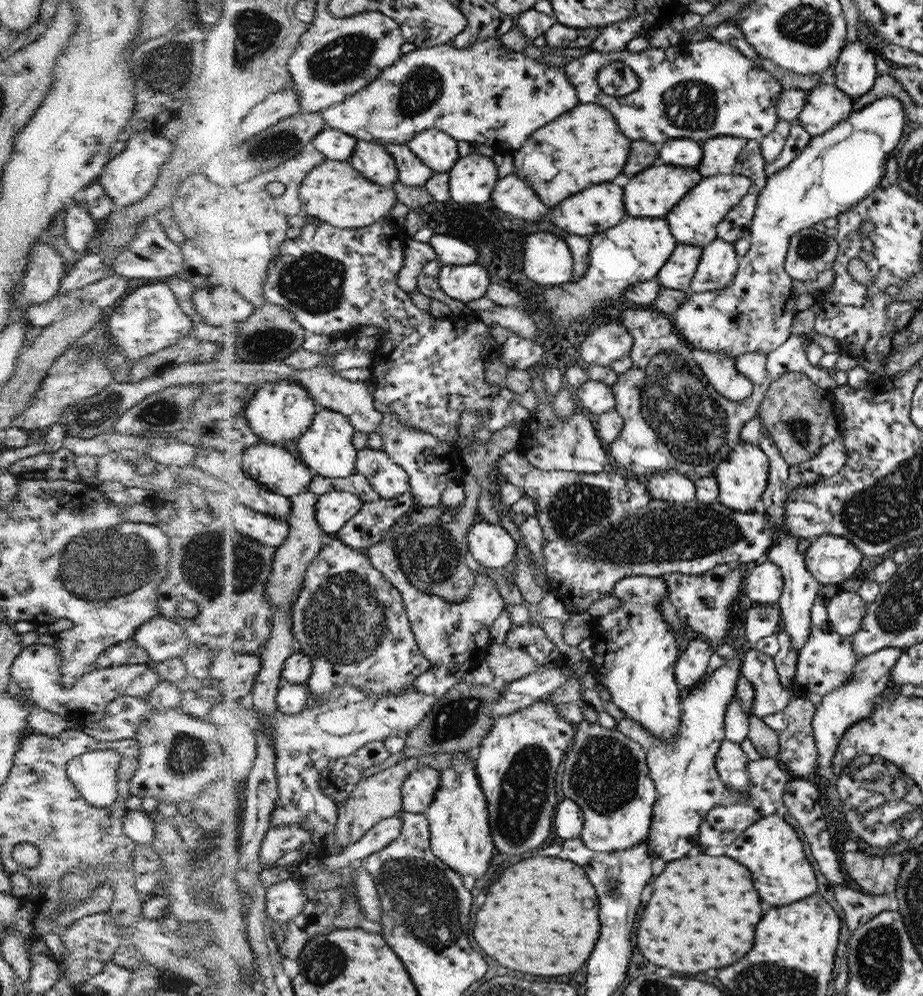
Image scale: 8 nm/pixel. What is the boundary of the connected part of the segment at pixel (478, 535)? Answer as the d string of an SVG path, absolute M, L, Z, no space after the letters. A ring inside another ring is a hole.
M487 521L473 524L468 533L471 546L470 559L486 568L500 569L508 565L516 554L517 544L504 527Z

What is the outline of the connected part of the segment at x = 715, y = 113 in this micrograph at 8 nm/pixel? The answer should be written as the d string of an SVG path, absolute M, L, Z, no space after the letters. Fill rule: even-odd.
M710 37L706 41L682 41L678 45L668 46L664 49L655 49L652 47L636 53L632 53L627 51L627 49L624 49L623 51L607 53L603 56L601 52L591 50L583 56L568 60L568 63L566 63L565 66L565 72L568 75L568 79L571 80L571 83L575 85L576 92L578 92L579 95L580 104L599 104L605 109L608 109L608 111L612 113L612 116L616 116L615 120L620 120L620 128L624 128L624 132L628 132L628 134L626 135L630 136L632 140L636 141L646 141L659 145L665 143L670 139L687 138L698 141L702 144L704 141L706 141L706 139L714 136L732 136L745 138L746 140L760 140L764 138L764 136L769 135L772 131L774 131L776 128L776 123L780 122L780 118L776 116L776 105L778 104L778 97L780 97L780 93L782 93L783 90L780 82L776 80L776 77L772 76L770 72L767 72L764 69L758 67L756 65L756 62L752 62L750 58L744 56L744 54L740 52L739 49L734 48L734 46L728 44L727 42L716 42L712 39L712 37ZM614 60L618 62L624 62L624 64L628 65L636 73L636 75L638 75L638 78L640 79L640 86L638 86L638 90L631 92L626 96L618 97L604 94L603 89L600 88L596 68L600 63Z

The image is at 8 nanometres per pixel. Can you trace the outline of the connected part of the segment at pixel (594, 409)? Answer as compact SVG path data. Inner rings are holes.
M588 380L584 385L574 389L578 407L595 416L615 409L614 394L610 387L602 382Z

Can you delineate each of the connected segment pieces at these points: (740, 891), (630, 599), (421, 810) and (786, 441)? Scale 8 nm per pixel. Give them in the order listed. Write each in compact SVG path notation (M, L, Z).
M702 853L694 858L670 862L654 880L654 892L644 908L636 932L636 946L640 954L656 964L674 972L704 972L710 968L724 968L738 962L754 942L756 924L762 918L760 898L752 886L750 872L728 856L707 856Z
M630 576L619 580L612 589L612 594L620 600L620 605L616 605L610 613L595 618L590 634L594 646L594 657L588 667L598 682L608 689L614 704L624 711L625 718L638 721L660 741L672 741L672 739L676 741L680 723L683 722L683 704L680 704L680 690L678 690L678 680L675 678L674 664L676 664L678 652L682 652L685 645L695 635L690 626L682 622L684 639L678 647L676 633L668 630L668 624L664 622L658 608L660 602L668 598L668 584L663 577Z
M420 765L420 769L412 772L404 783L402 796L404 809L416 814L427 814L438 797L440 785L442 785L440 770L432 765Z
M787 373L771 382L759 407L760 425L763 426L762 432L767 432L774 440L788 466L810 460L823 449L824 421L833 415L835 402L831 391L814 385L803 373Z

